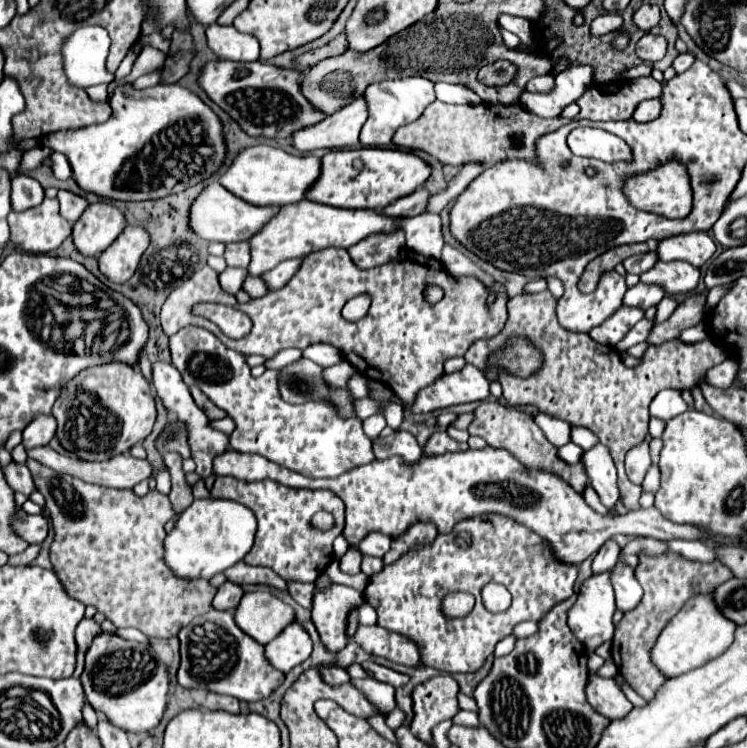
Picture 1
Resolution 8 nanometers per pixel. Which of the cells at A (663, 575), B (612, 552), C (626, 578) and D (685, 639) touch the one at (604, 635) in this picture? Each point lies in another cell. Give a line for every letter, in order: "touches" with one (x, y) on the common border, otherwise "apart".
A: touches (613, 633)
B: touches (601, 572)
C: touches (613, 589)
D: apart

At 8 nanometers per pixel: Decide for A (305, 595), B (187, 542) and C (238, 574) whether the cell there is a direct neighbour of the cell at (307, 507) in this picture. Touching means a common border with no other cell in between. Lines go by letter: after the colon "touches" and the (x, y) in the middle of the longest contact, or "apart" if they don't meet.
A: touches (300, 581)
B: touches (250, 510)
C: touches (265, 567)

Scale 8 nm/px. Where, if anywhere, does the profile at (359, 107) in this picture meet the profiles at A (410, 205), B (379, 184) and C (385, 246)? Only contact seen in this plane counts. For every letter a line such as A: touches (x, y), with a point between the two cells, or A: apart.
A: apart
B: touches (332, 149)
C: apart

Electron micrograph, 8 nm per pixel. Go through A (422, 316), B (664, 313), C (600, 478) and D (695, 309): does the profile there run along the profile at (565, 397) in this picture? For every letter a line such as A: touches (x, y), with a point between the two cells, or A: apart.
A: touches (494, 335)
B: apart
C: touches (614, 466)
D: touches (664, 342)

